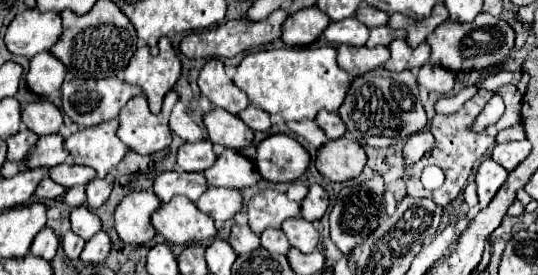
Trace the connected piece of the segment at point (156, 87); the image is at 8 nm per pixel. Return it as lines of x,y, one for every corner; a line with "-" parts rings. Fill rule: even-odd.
159,38
159,54
151,56
147,46
137,48
131,62
125,68
125,82
143,88
149,110
159,114
163,96
175,86
181,76
181,62
169,42
169,38

